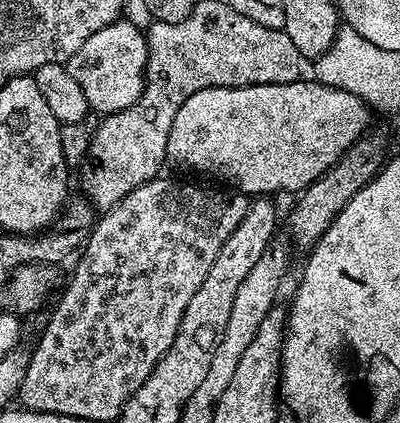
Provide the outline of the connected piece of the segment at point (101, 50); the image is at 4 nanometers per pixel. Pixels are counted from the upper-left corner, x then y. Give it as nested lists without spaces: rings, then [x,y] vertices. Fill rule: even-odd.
[[[125,19],[96,31],[84,41],[83,47],[69,57],[65,67],[72,79],[80,84],[81,91],[93,112],[100,115],[126,110],[139,98],[145,85],[147,41],[145,32]]]

